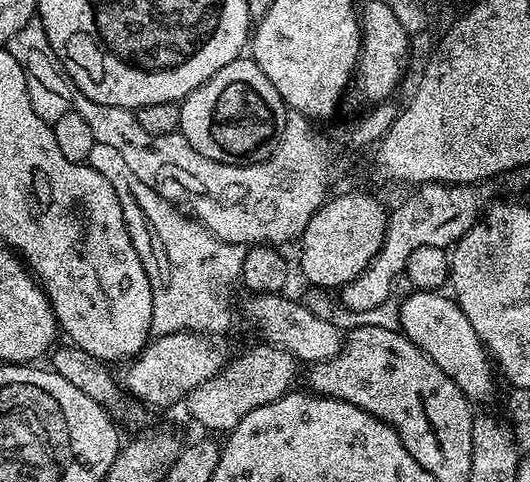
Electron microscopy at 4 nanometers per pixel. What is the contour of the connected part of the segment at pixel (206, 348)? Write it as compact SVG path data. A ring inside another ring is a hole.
M193 332L164 334L147 341L138 357L125 367L125 389L150 408L181 403L192 388L204 384L204 380L216 376L222 369L222 350L214 342L217 341L213 337Z

